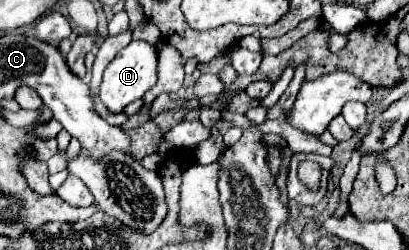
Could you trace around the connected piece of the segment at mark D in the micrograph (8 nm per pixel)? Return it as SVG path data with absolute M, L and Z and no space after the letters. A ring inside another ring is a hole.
M132 41L106 67L98 95L112 113L120 113L128 103L140 99L148 89L152 89L156 85L156 81L158 81L158 51L156 51L156 47L150 45L148 41Z

